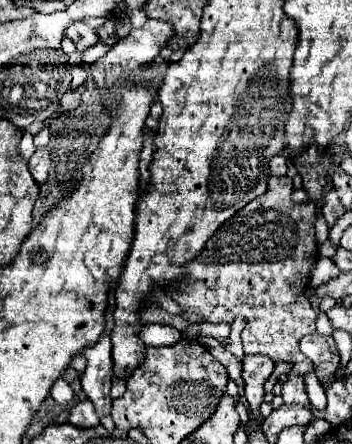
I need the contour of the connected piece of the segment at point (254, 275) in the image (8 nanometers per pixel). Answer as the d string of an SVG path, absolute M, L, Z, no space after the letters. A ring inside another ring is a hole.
M270 176L268 192L242 210L238 210L228 222L224 222L214 236L204 244L202 252L184 264L184 276L178 282L166 286L166 296L182 306L184 312L194 312L202 316L210 324L232 324L236 316L246 318L246 326L242 330L242 344L244 354L262 354L270 356L274 362L290 362L292 368L288 372L288 380L284 384L282 400L284 404L292 406L306 406L310 408L310 400L306 394L304 376L314 370L314 364L304 356L299 347L303 336L314 332L314 310L310 302L304 300L304 290L310 284L310 270L318 256L318 244L314 234L316 222L316 208L312 202L294 204L292 202L292 178L290 176Z

